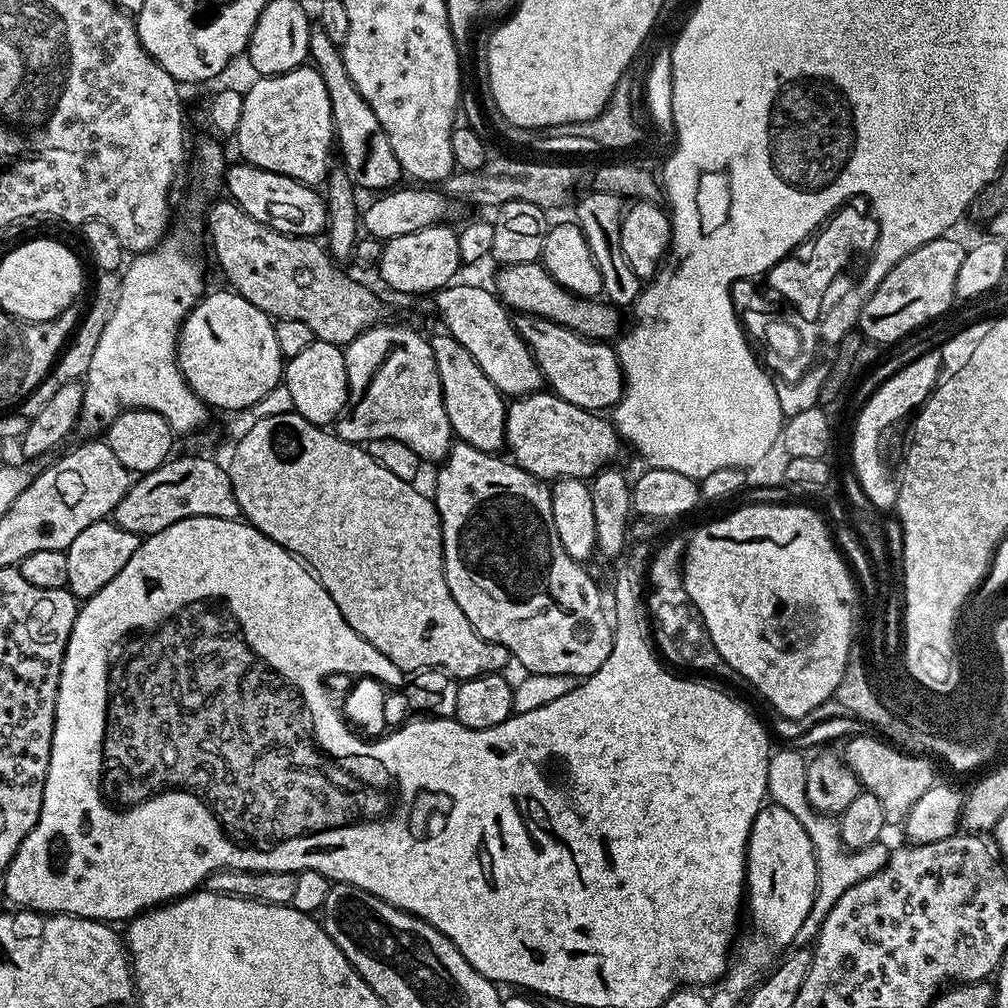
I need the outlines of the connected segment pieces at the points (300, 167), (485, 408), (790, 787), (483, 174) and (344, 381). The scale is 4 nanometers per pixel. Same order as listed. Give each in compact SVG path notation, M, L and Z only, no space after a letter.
M301 66L277 76L260 76L243 93L241 121L234 133L239 159L245 164L261 168L263 172L277 172L293 176L301 182L323 181L329 175L328 158L334 154L334 129L330 94L326 94L326 82L314 67Z
M447 334L431 337L434 362L438 366L438 378L442 386L442 398L446 414L450 418L452 435L459 443L469 444L483 452L499 453L505 447L504 427L506 426L506 400L482 374L482 366L454 337Z
M792 746L784 747L788 748L782 749L781 752L773 751L768 758L768 796L771 803L790 810L790 814L794 814L798 818L798 822L804 827L806 834L810 834L810 842L816 851L816 890L806 922L802 922L802 930L798 930L795 938L797 945L808 946L820 933L822 922L826 918L826 914L830 914L834 902L838 902L838 898L842 898L842 894L846 894L846 890L850 890L850 886L870 878L870 874L883 868L890 852L889 849L884 849L883 843L880 842L859 850L845 848L840 837L839 823L831 815L816 812L808 805L804 789L806 756L795 752Z
M489 157L487 163L476 171L455 171L441 181L440 188L451 199L468 200L480 206L497 208L508 201L531 202L539 208L551 210L573 199L572 188L576 184L575 170L564 164L524 162L514 158Z
M315 340L302 354L287 361L282 382L290 390L294 411L312 424L328 426L344 411L348 404L348 371L344 361L344 348L339 344Z

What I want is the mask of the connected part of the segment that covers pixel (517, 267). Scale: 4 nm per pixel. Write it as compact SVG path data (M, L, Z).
M543 263L506 264L499 271L500 273L496 276L496 284L494 283L494 291L500 297L500 301L513 313L541 316L550 322L566 326L585 338L605 342L611 341L621 331L621 313L613 305L601 302L596 298L576 296L558 282L554 282L551 274L544 269Z

